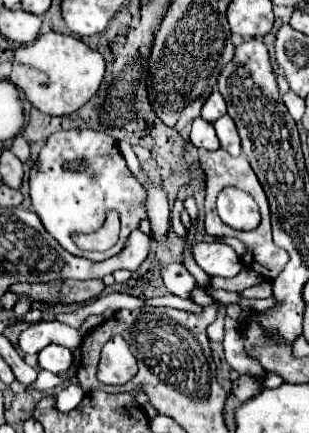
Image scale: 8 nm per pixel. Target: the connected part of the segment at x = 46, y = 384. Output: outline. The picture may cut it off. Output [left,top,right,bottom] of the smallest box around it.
[27,370,73,390]

